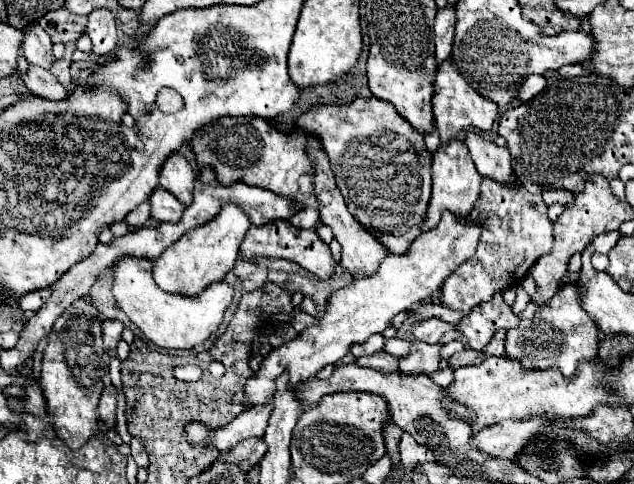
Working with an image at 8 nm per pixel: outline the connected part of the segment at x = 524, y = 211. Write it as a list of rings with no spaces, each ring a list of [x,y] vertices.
[[[483,179],[481,195],[469,219],[475,219],[481,225],[477,251],[445,279],[439,297],[441,303],[445,301],[445,307],[461,311],[463,315],[479,303],[491,301],[497,291],[521,283],[531,265],[553,247],[553,223],[547,217],[547,205],[541,195],[529,193],[523,185],[503,187],[493,179]]]

